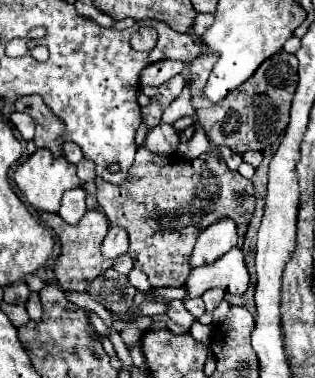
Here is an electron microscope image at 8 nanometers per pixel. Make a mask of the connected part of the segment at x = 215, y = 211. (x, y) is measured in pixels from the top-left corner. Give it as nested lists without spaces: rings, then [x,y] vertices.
[[[139,146],[135,162],[127,174],[127,182],[111,186],[103,178],[95,178],[97,204],[105,212],[109,226],[121,226],[129,236],[129,256],[135,268],[143,270],[153,288],[183,288],[189,274],[189,256],[197,236],[217,222],[219,218],[231,218],[237,222],[237,234],[245,236],[249,220],[255,212],[255,190],[253,182],[245,180],[239,172],[227,168],[217,152],[203,152],[193,160],[179,160],[179,156],[157,156],[145,146]]]

